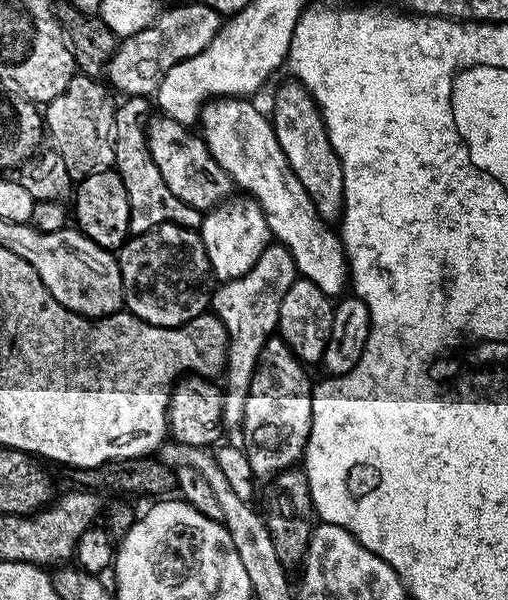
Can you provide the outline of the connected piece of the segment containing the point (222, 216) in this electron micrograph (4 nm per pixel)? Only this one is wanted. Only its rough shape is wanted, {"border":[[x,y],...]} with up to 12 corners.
{"border":[[249,196],[203,217],[211,275],[231,282],[256,264],[266,217]]}

